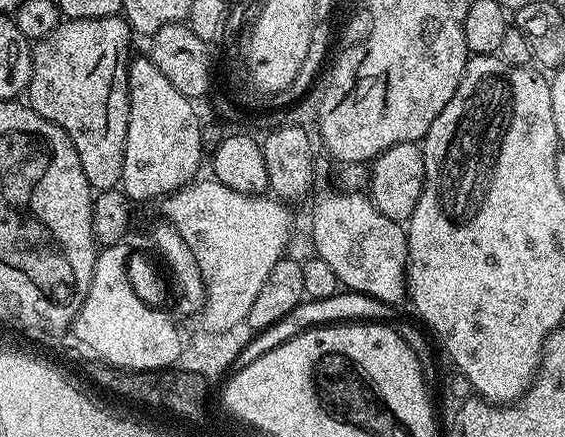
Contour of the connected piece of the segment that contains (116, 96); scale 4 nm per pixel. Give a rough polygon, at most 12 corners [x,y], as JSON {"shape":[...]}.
{"shape":[[124,17],[33,46],[27,105],[69,134],[97,192],[121,185]]}

